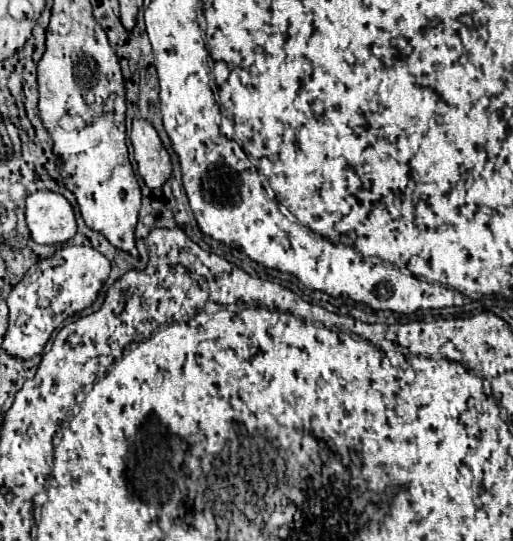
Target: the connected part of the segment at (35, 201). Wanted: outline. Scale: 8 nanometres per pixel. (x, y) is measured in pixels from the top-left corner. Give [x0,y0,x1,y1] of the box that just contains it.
[26,191,76,245]

